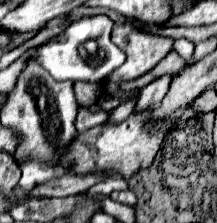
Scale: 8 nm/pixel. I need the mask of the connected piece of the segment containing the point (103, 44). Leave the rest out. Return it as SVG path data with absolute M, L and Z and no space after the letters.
M106 16L76 20L60 36L56 36L52 42L36 48L34 56L56 80L102 82L116 68L120 68L126 60L126 54L116 44L112 44L112 40L110 40L112 26L114 26L114 22Z

